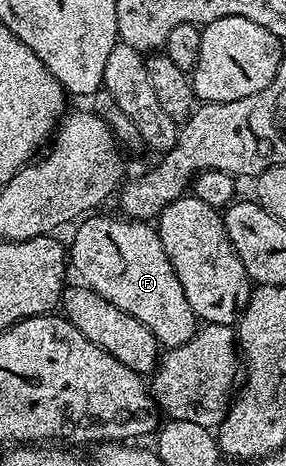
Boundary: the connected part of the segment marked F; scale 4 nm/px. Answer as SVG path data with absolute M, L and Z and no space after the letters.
M96 215L85 216L75 226L72 249L70 245L70 265L84 280L81 282L126 315L134 315L165 350L188 343L198 330L198 318L186 299L186 291L182 291L182 283L178 283L159 232L147 221L133 221L123 215L92 216Z

